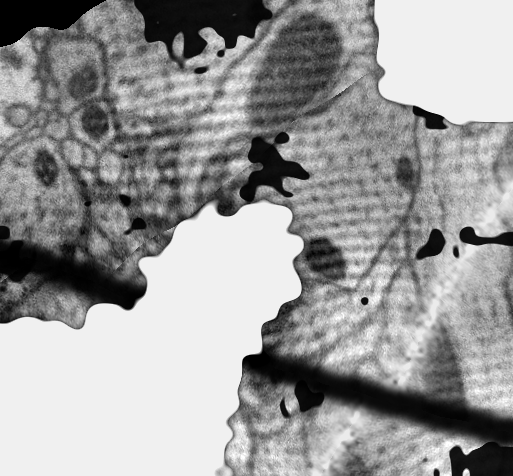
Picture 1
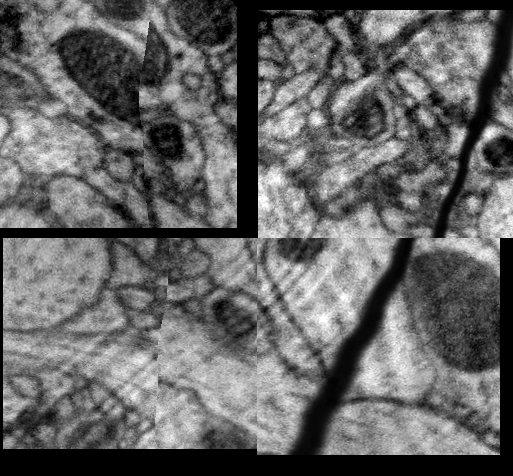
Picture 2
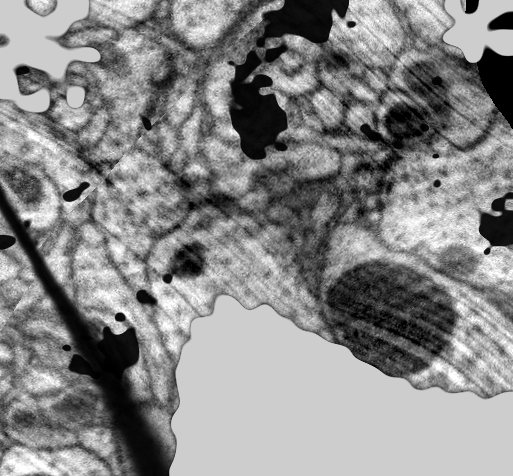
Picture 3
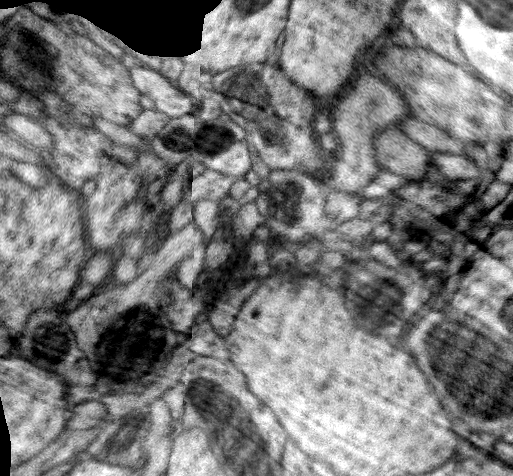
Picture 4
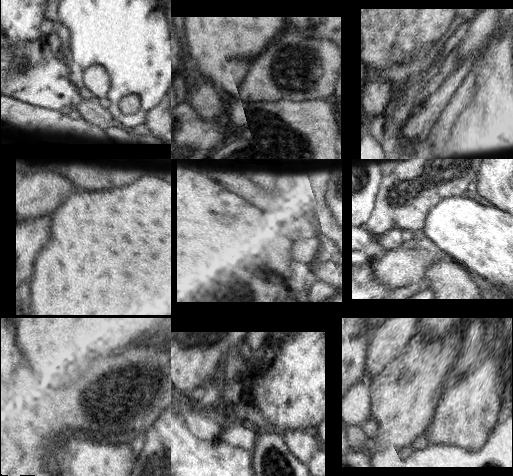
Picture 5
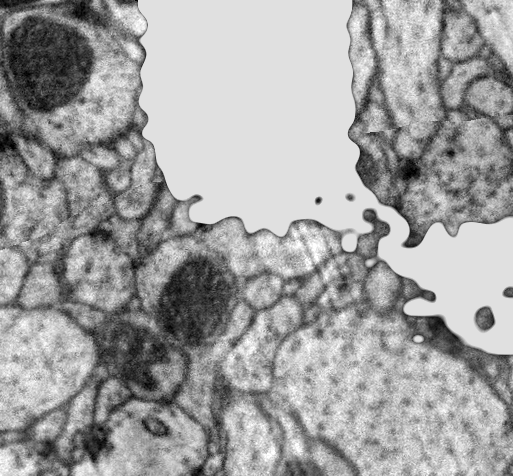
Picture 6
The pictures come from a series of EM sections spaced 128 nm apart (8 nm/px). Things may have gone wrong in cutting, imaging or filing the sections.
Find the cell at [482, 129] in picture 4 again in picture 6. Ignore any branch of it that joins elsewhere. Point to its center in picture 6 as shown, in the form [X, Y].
[491, 97]

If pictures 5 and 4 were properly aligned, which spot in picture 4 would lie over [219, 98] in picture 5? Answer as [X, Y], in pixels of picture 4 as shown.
[62, 418]

